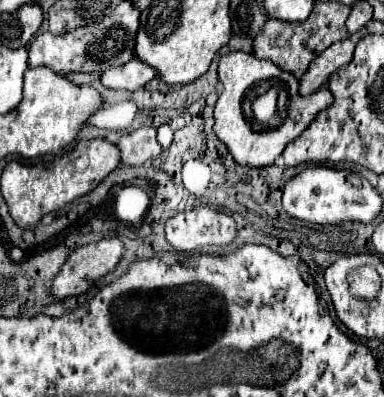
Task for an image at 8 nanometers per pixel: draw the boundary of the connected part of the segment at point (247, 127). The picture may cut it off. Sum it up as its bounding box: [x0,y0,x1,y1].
[214,51,334,167]

